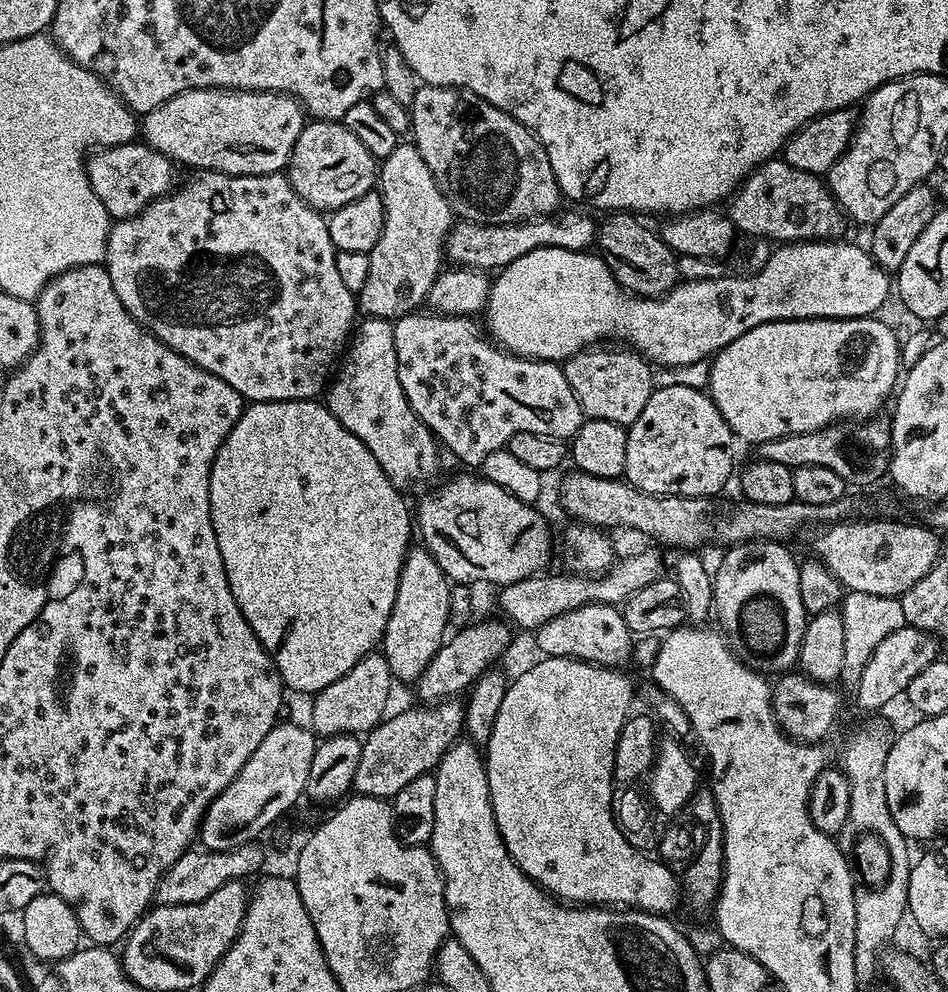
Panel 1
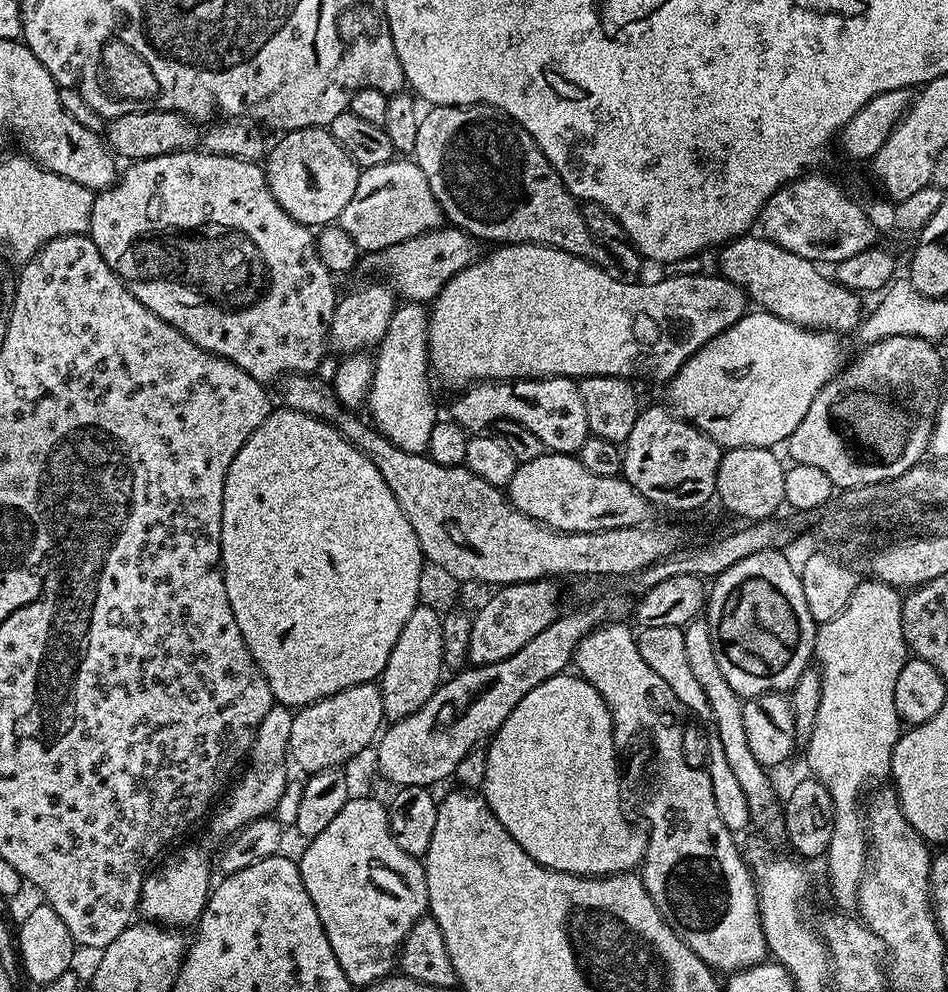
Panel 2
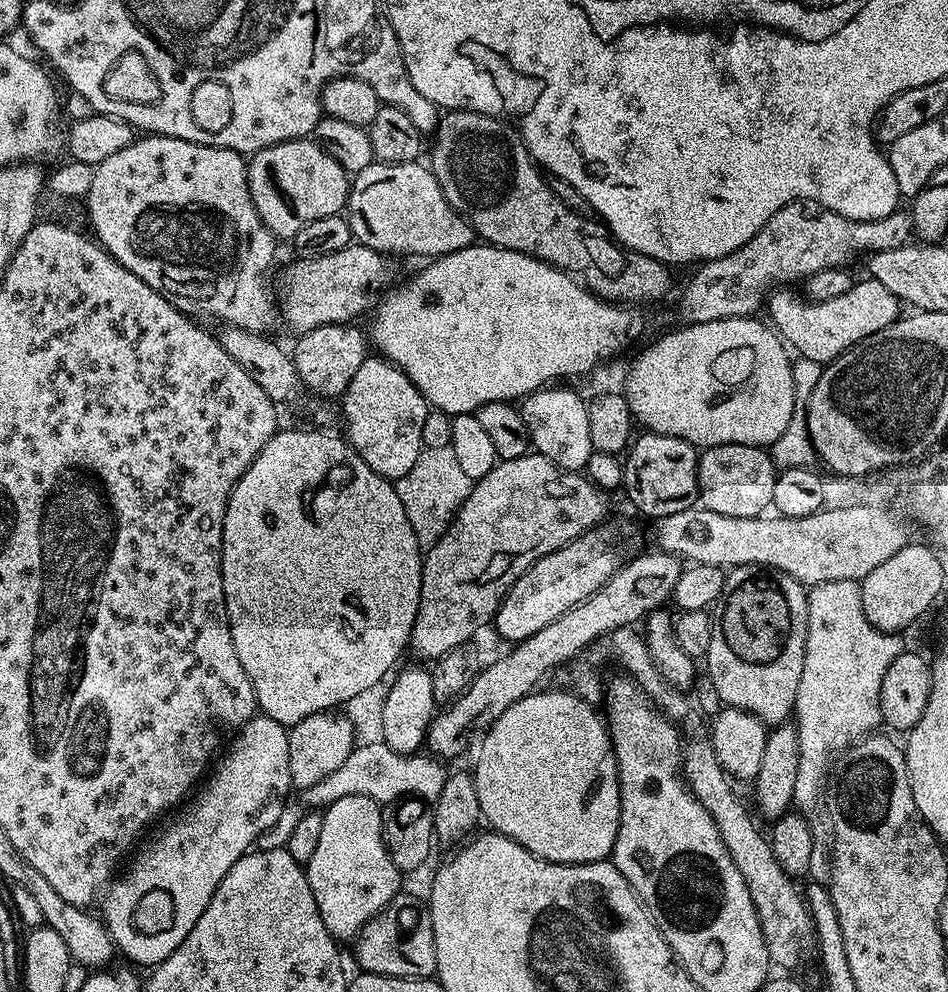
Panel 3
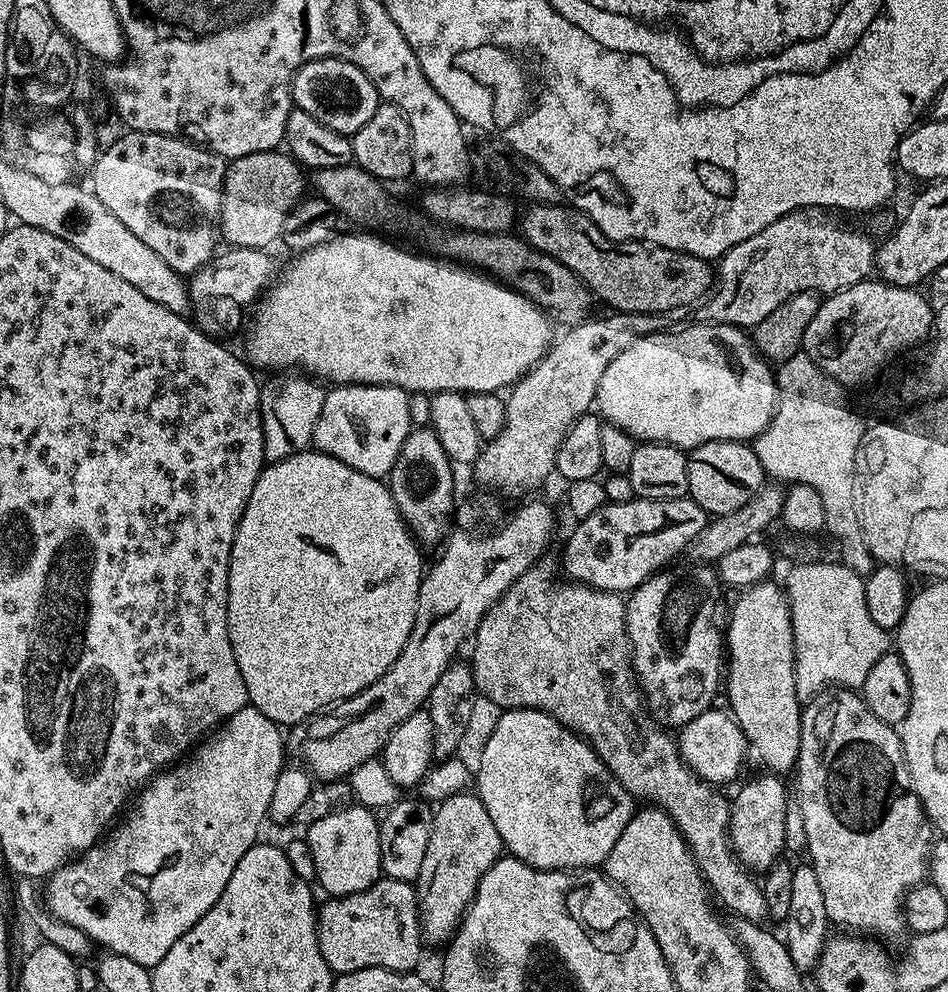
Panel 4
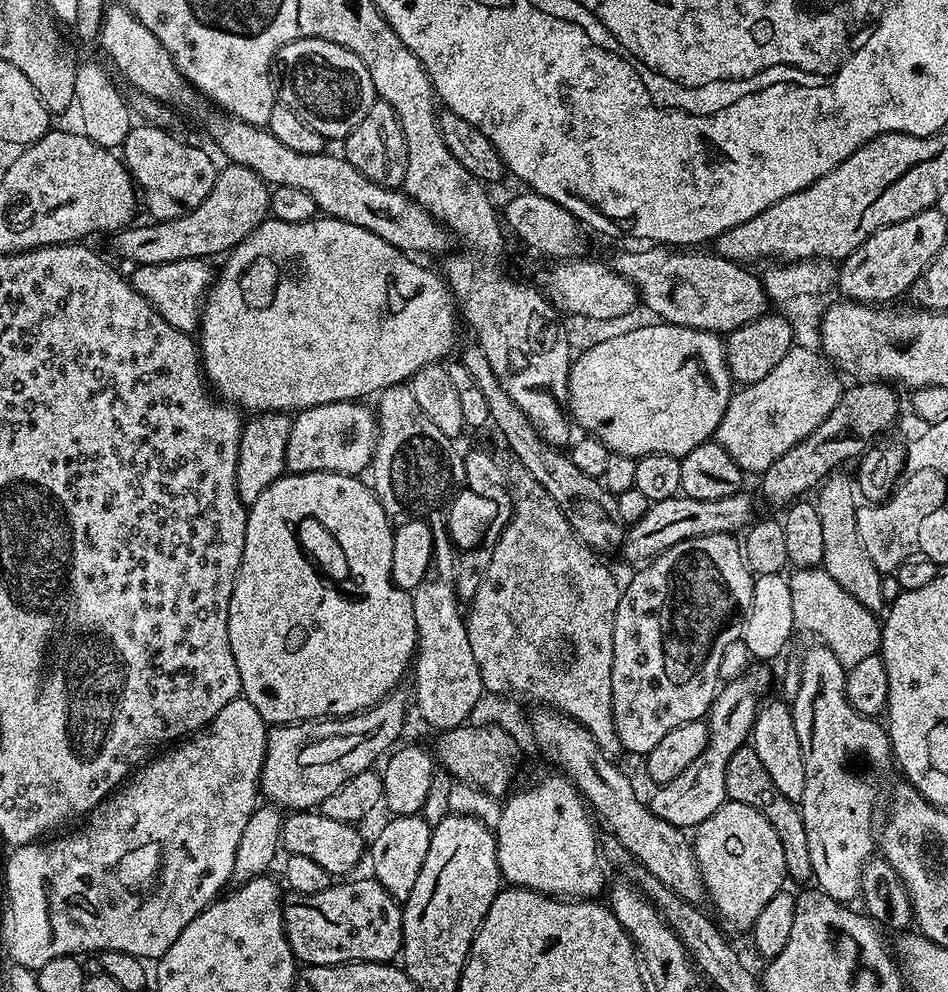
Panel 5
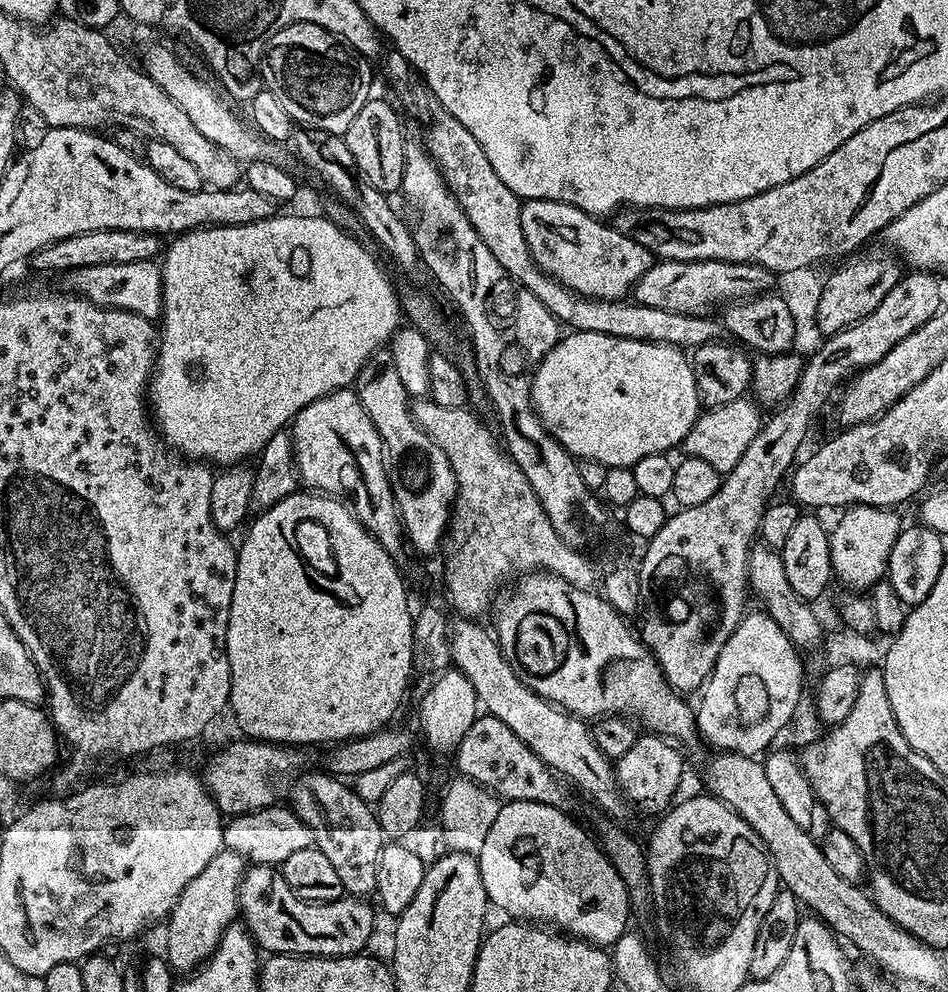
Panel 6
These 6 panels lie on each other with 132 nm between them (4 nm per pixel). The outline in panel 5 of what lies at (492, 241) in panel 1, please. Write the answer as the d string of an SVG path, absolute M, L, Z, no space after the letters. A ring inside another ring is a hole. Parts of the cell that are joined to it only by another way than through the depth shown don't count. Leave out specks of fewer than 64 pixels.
M194 258L161 264L137 264L131 269L130 283L135 292L142 294L142 298L146 298L146 302L150 302L150 306L154 306L154 310L158 310L170 326L174 326L174 330L192 334L199 329L204 298L214 279L214 268L208 264L211 263L207 259Z

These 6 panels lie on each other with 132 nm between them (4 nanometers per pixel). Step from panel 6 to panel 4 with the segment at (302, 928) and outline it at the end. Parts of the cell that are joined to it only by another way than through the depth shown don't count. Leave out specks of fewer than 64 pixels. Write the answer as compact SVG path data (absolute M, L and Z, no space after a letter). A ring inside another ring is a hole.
M381 878L374 882L374 886L362 890L358 894L328 898L325 899L325 901L325 904L321 903L319 905L316 913L316 937L320 943L320 949L322 950L322 958L326 958L326 962L332 968L333 973L353 972L354 970L366 970L367 968L385 968L391 972L412 972L413 969L415 969L415 964L420 960L422 937L420 934L420 907L416 904L416 889L412 884L407 884L401 880Z

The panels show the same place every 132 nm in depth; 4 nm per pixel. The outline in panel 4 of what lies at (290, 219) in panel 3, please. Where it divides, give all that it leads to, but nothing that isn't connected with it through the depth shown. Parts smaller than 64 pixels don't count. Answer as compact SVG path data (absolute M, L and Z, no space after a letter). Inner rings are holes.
M284 150L246 154L242 158L231 161L228 164L228 173L224 176L224 197L218 221L219 235L223 239L225 236L229 240L227 243L233 248L271 249L271 244L280 240L282 222L286 222L290 210L295 204L300 203L305 195L306 176L304 180L304 175L306 175L305 169Z

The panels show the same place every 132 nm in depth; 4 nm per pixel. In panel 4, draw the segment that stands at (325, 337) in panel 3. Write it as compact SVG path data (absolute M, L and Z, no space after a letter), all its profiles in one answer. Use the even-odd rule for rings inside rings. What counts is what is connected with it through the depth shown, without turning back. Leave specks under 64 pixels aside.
M276 374L273 380L260 384L260 417L264 439L264 459L285 460L299 452L309 451L318 414L322 414L325 385L307 374ZM321 384L321 385L320 385Z

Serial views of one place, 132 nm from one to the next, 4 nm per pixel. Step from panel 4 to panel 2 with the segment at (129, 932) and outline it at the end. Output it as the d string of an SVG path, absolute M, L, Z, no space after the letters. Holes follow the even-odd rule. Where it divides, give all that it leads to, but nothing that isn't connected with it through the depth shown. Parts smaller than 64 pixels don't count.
M273 703L266 718L262 718L262 726L258 726L252 743L250 763L243 769L244 777L240 781L237 779L231 785L227 793L228 801L224 805L223 803L219 805L220 813L216 816L218 831L224 832L223 834L231 834L252 820L275 813L278 798L282 798L282 790L286 790L286 782L290 775L289 769L284 769L284 760L286 764L289 759L288 743L293 715L293 709L287 708L284 704ZM188 848L181 856L167 860L155 870L149 871L142 886L138 912L145 921L180 930L183 929L183 924L192 926L199 921L214 887L214 879L212 880L211 874L208 873L207 858L196 848Z

